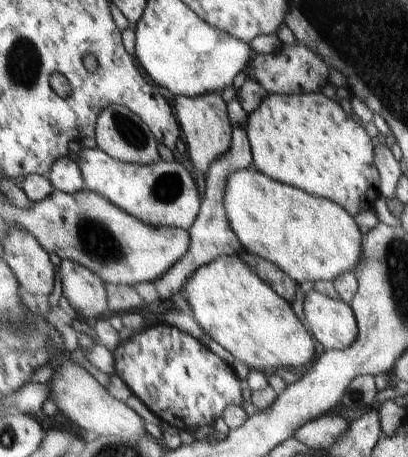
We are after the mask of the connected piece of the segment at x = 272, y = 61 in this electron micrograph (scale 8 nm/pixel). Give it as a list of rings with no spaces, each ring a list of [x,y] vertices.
[[[285,44],[279,54],[268,55],[256,53],[246,72],[249,77],[257,81],[268,94],[305,94],[321,92],[322,87],[328,84],[328,74],[331,69],[315,53],[312,53],[305,45]]]

